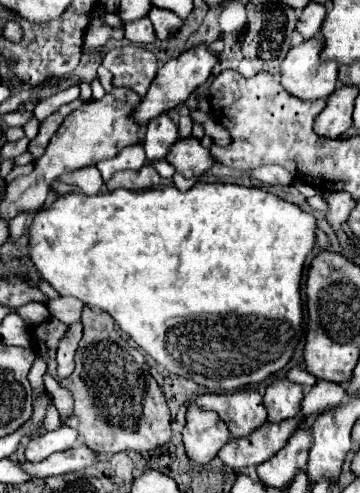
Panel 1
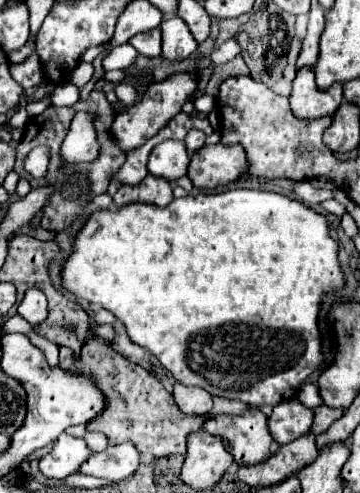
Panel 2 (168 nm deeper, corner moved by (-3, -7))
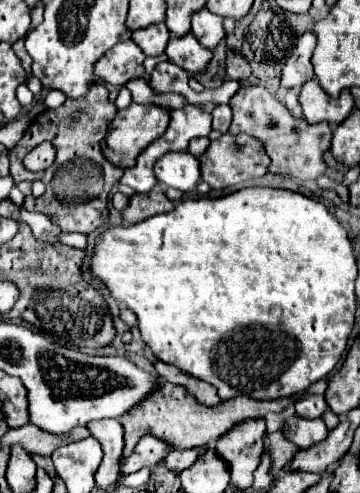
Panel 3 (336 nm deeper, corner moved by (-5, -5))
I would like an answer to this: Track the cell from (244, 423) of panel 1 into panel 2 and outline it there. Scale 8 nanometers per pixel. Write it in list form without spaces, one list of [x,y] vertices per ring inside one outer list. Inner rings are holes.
[[[251,409],[245,415],[211,415],[211,419],[205,423],[203,429],[207,433],[223,439],[227,451],[233,455],[233,461],[237,465],[257,465],[271,457],[269,445],[271,445],[273,437],[267,427],[267,417],[259,409]]]

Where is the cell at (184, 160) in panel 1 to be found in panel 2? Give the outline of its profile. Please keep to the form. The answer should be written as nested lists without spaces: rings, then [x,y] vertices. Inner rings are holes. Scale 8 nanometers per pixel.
[[[205,145],[191,155],[187,177],[197,189],[229,185],[247,173],[247,157],[237,145]]]

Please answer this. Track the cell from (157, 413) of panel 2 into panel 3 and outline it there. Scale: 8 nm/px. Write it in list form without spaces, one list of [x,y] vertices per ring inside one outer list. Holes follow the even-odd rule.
[[[161,381],[159,385],[161,389],[155,389],[153,393],[149,393],[143,401],[139,401],[133,409],[129,409],[125,415],[119,417],[119,423],[123,425],[125,431],[125,455],[129,451],[133,451],[133,447],[137,445],[137,441],[143,435],[153,435],[161,441],[165,441],[169,447],[173,449],[191,449],[191,447],[205,447],[207,443],[215,441],[217,437],[221,437],[221,433],[227,433],[227,429],[231,429],[233,425],[237,425],[239,421],[245,419],[255,419],[255,417],[265,417],[269,411],[281,413],[291,399],[275,399],[275,401],[255,401],[251,397],[245,395],[237,395],[229,401],[223,401],[215,407],[205,407],[201,403],[197,403],[183,387]]]

